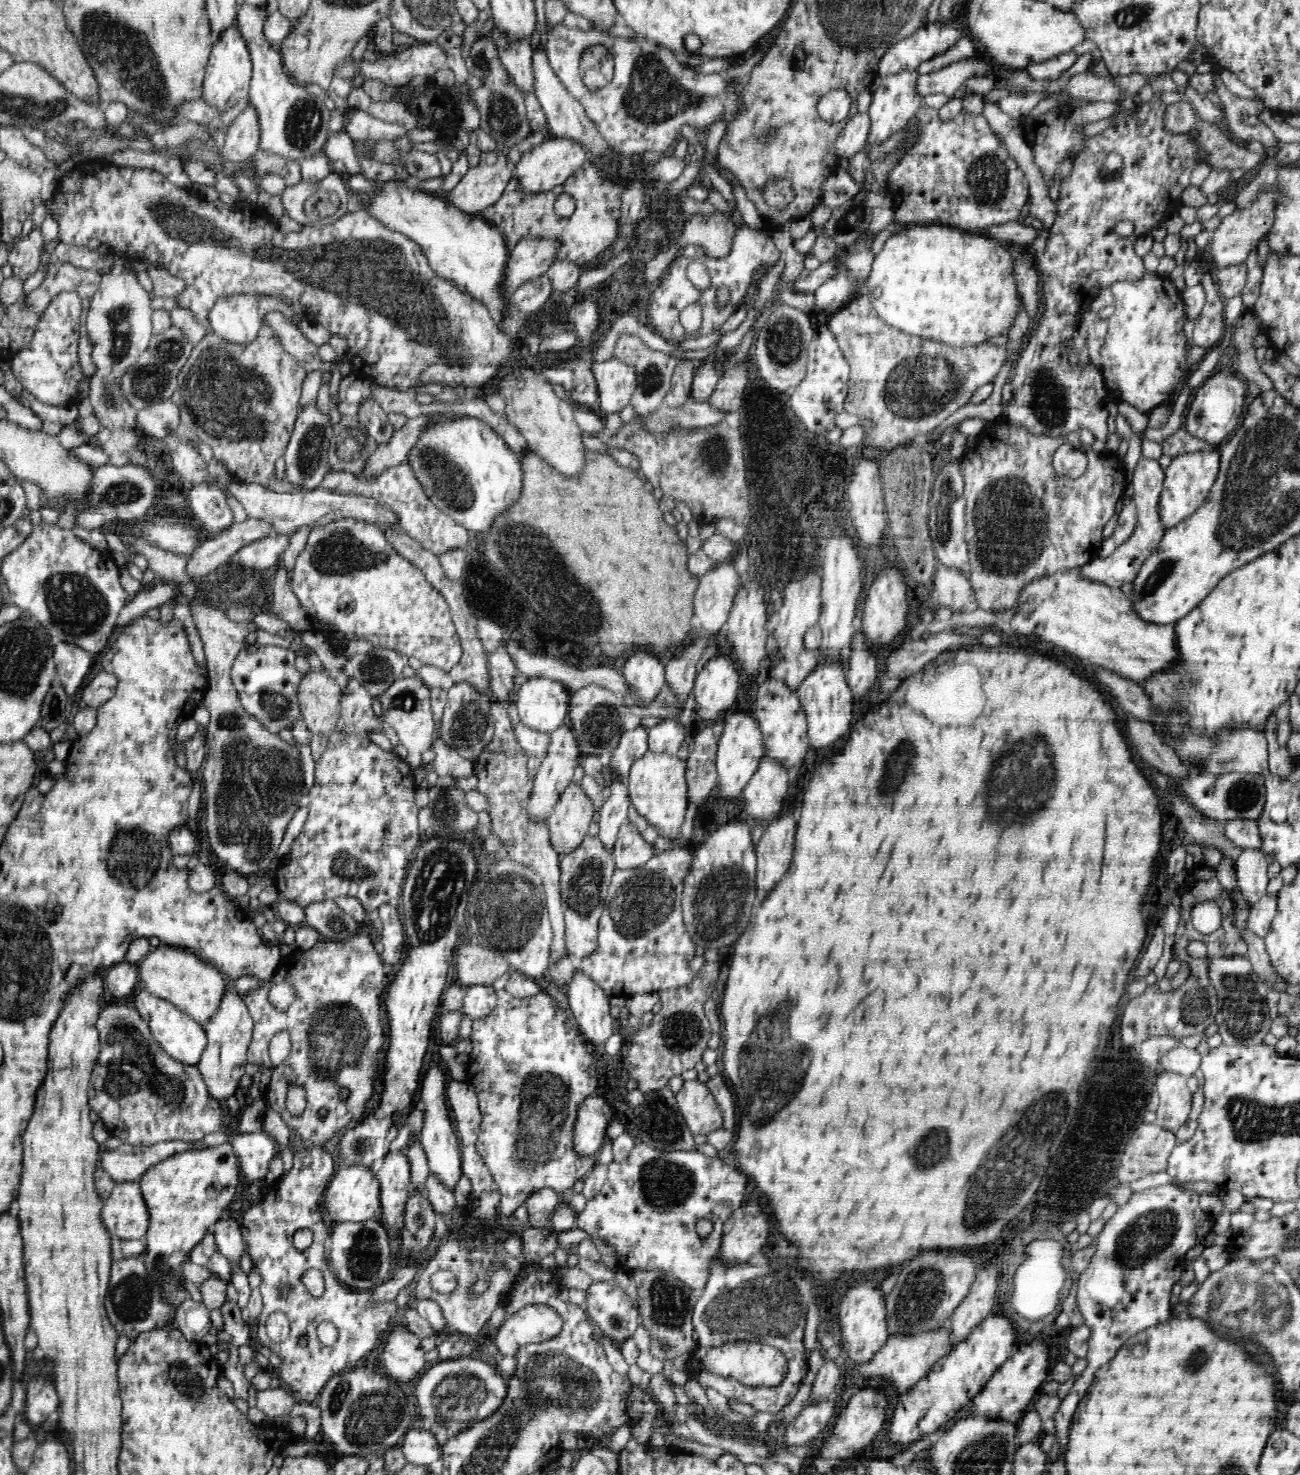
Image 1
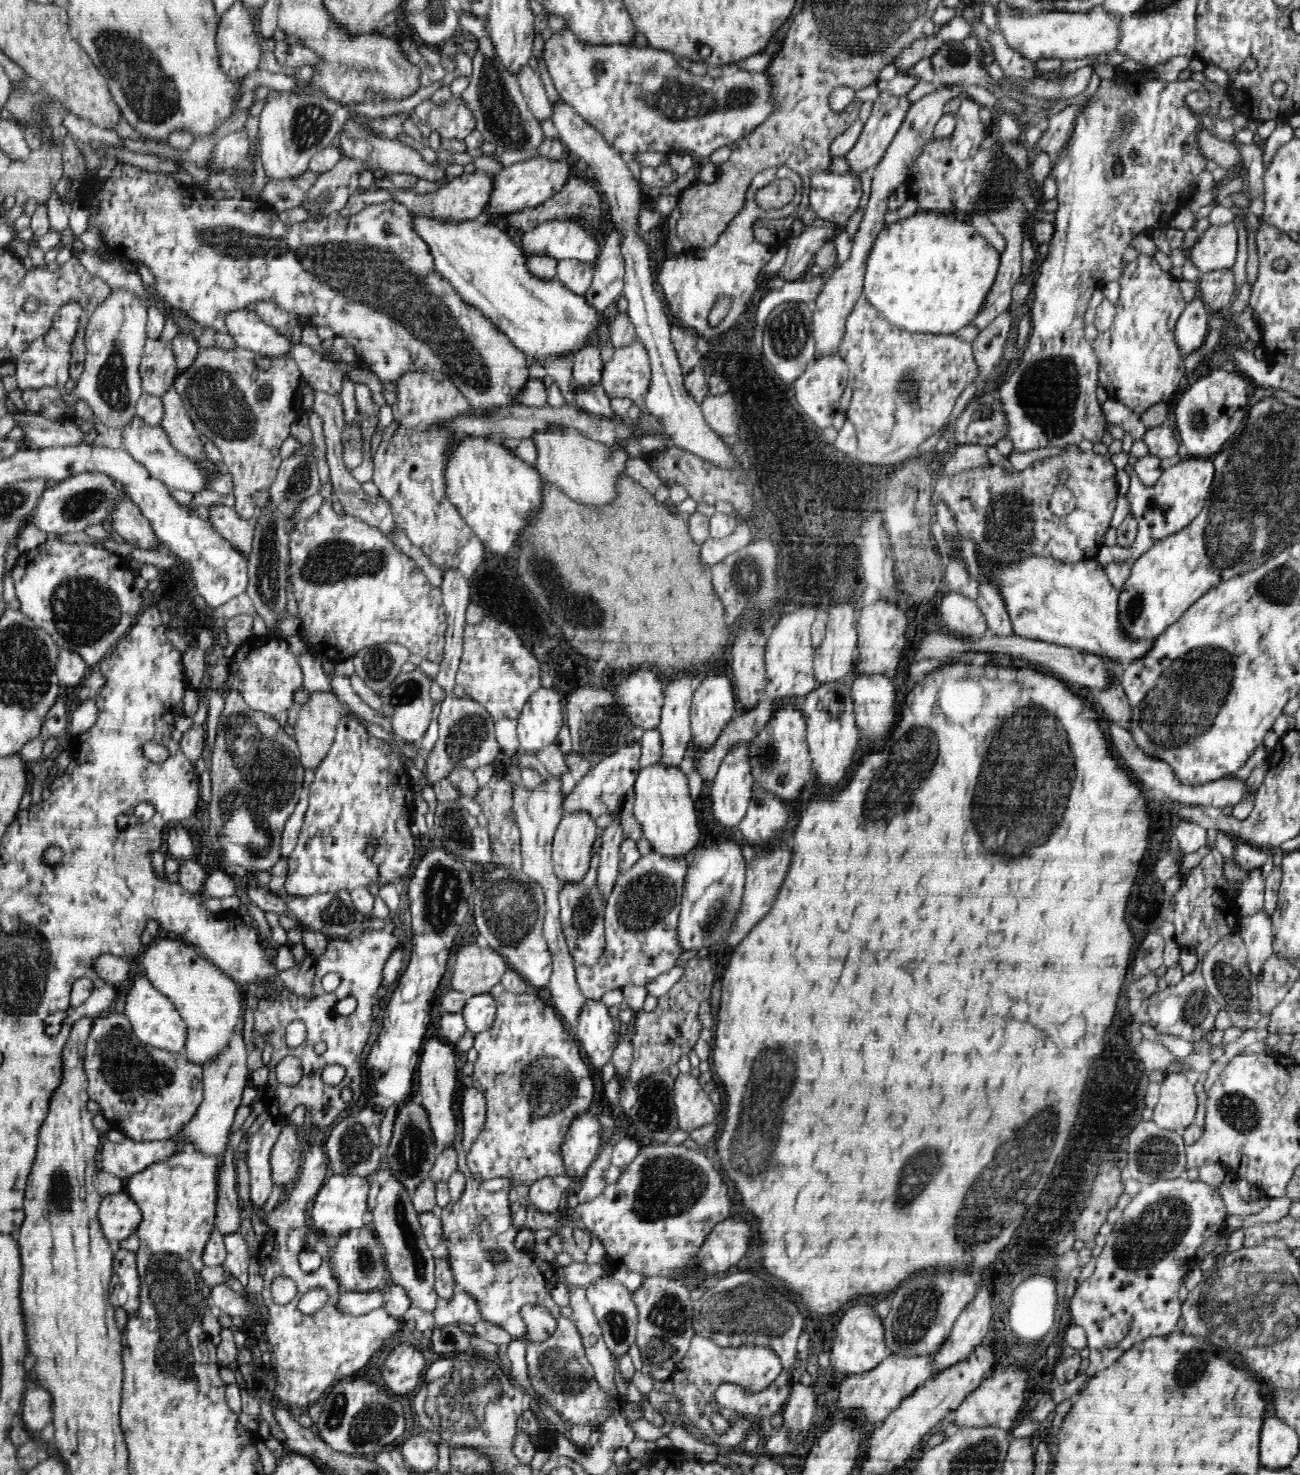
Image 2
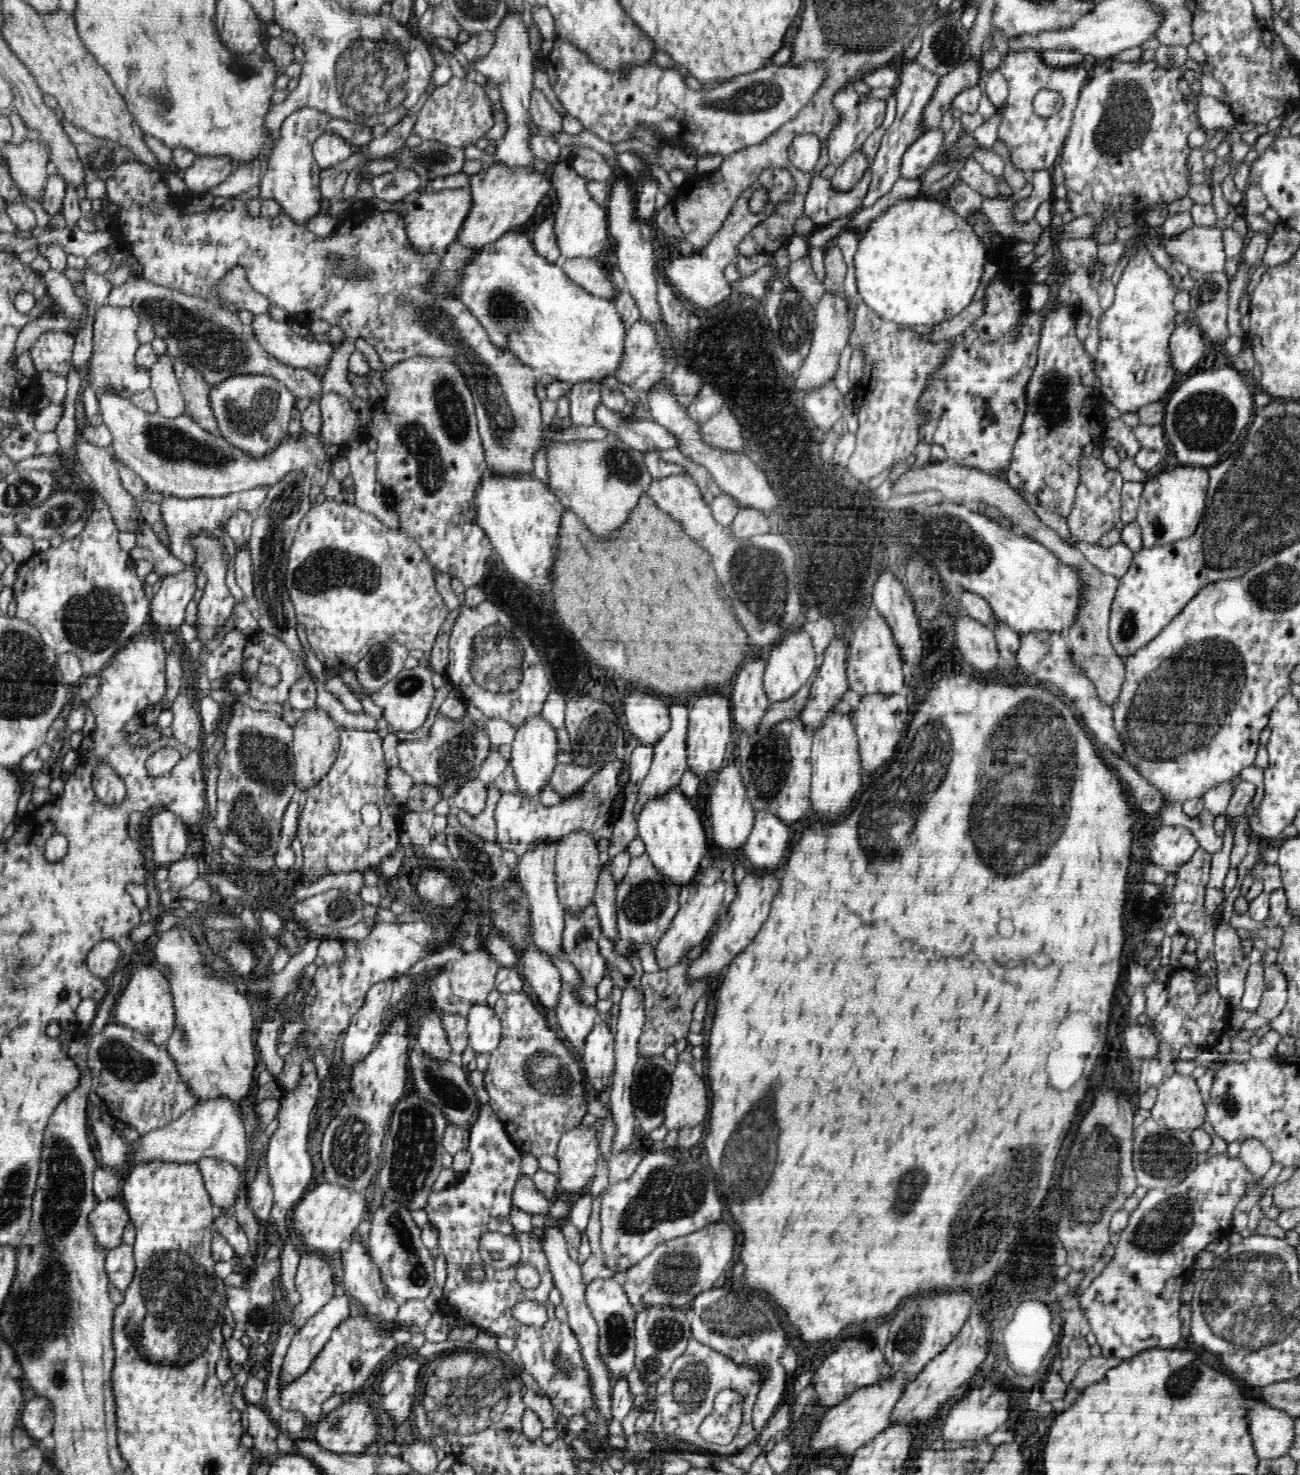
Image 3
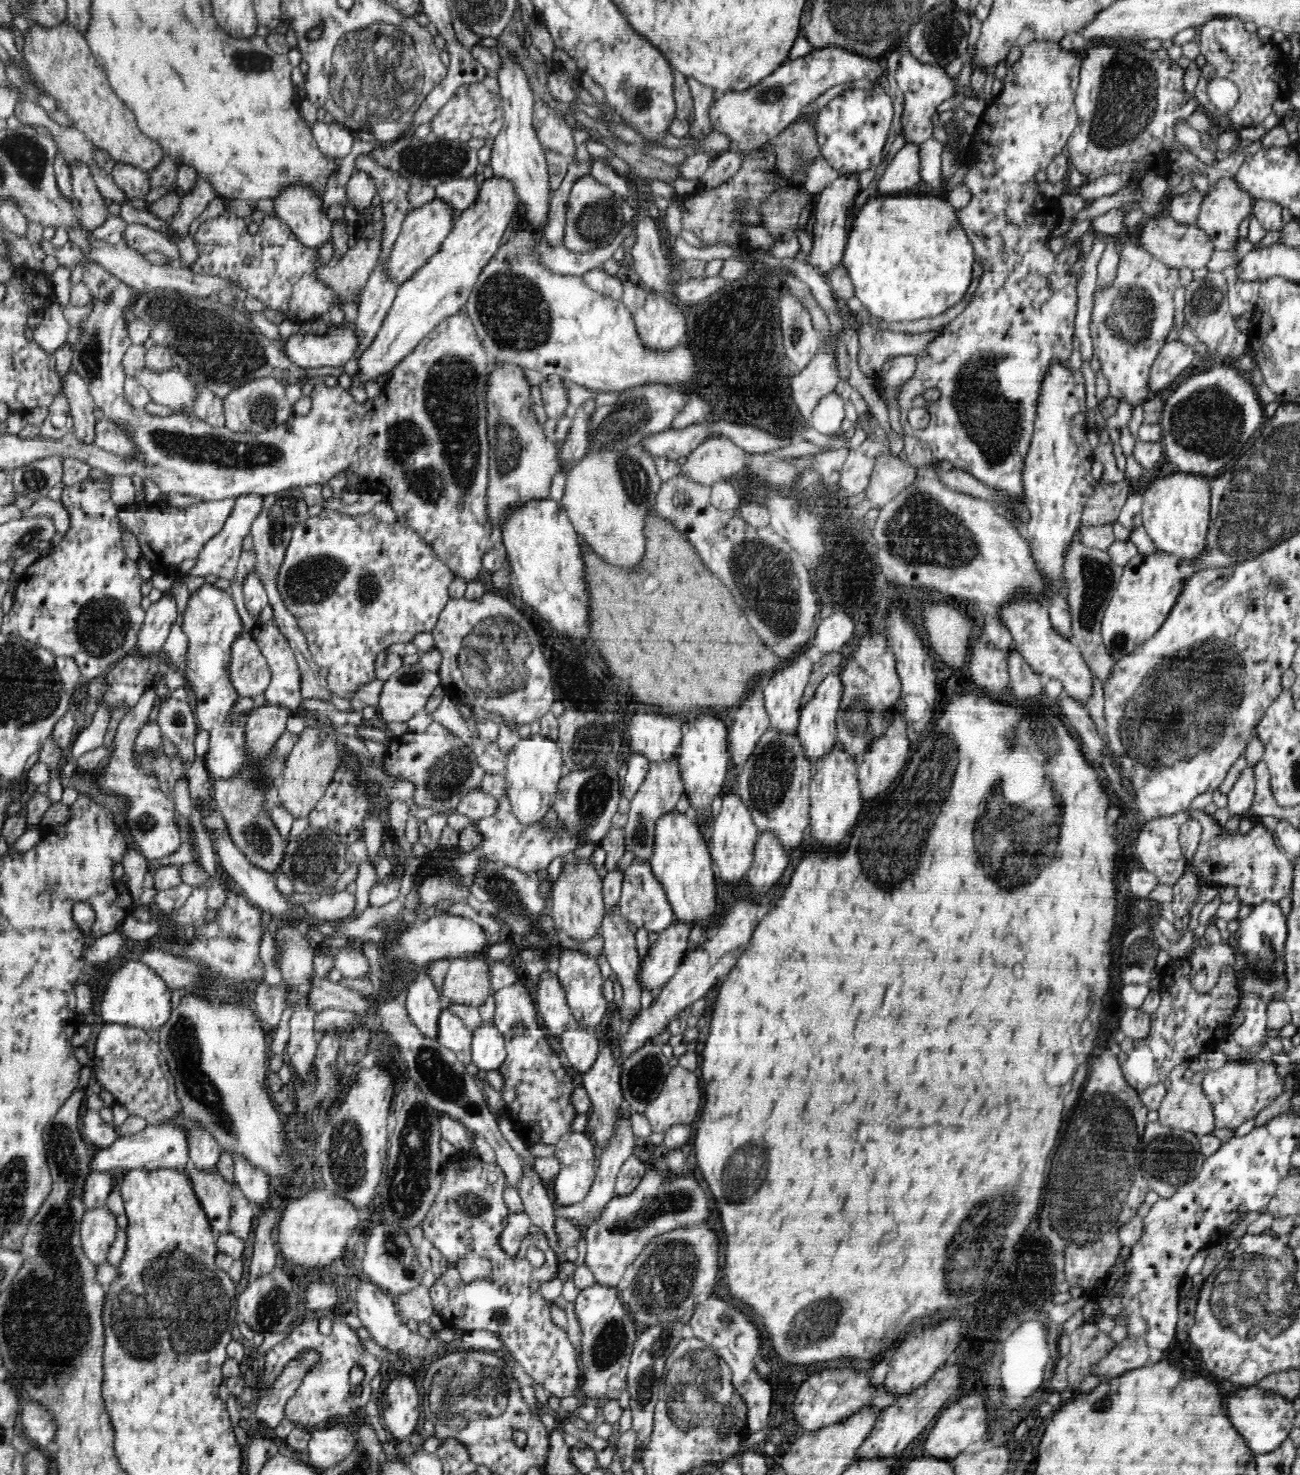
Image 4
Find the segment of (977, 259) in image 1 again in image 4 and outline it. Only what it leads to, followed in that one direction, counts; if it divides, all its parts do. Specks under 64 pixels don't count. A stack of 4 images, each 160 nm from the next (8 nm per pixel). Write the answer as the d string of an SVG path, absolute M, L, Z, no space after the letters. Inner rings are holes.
M915 189L900 193L870 196L856 212L855 219L848 220L848 240L842 264L848 271L855 288L855 296L869 314L881 317L887 323L906 322L930 318L946 312L958 304L972 282L974 249L956 214L936 192L920 194Z

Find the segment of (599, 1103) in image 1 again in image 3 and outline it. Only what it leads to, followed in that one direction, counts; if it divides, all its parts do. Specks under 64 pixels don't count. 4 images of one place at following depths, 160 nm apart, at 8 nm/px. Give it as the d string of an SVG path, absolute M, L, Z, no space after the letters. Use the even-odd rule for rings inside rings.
M580 1123L559 1140L557 1159L560 1165L558 1187L562 1195L581 1194L595 1176L598 1144L594 1126Z

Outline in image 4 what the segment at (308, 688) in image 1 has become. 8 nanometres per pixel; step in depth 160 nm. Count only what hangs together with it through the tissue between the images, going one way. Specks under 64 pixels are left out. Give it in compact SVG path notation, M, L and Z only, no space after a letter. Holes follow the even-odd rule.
M306 728L299 734L298 742L289 752L282 779L276 785L281 806L284 806L292 817L307 818L316 803L322 798L326 787L330 784L338 768L338 743L320 728Z

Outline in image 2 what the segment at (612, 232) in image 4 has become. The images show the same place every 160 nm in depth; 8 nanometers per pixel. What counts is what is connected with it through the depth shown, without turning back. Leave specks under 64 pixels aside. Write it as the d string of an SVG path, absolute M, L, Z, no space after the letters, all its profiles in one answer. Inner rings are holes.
M552 220L543 222L536 228L525 232L522 235L521 248L528 259L536 254L545 254L556 258L556 260L575 258L582 262L594 263L598 258L601 244L602 238L600 236L586 232L583 226L573 220Z

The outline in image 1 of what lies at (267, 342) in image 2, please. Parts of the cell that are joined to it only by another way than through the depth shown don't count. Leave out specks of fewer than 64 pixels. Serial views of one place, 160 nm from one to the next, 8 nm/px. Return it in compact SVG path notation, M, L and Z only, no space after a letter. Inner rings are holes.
M254 295L223 296L209 312L211 330L222 339L250 344L258 338L263 316Z

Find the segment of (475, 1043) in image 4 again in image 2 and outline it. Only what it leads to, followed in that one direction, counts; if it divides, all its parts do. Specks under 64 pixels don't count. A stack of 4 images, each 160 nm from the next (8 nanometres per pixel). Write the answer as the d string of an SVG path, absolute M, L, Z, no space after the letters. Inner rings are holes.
M490 993L466 997L462 1013L468 1031L475 1034L488 1032L496 1020L497 1004L495 998Z

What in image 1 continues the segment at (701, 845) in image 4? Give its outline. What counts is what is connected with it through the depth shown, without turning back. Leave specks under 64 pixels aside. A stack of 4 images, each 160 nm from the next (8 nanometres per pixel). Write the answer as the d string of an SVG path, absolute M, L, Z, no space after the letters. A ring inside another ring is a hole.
M646 751L634 761L627 778L627 790L632 806L647 822L656 828L661 837L671 839L681 836L681 826L684 823L688 808L686 763L672 753L657 753Z

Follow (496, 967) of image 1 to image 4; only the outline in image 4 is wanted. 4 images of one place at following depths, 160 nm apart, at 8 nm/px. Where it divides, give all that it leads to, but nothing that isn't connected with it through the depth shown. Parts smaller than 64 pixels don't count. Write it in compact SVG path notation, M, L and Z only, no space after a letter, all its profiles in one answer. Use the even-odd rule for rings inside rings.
M455 958L449 962L449 969L442 982L440 993L443 1001L448 1000L454 1004L468 1005L478 1008L484 1004L491 993L490 962L480 958Z

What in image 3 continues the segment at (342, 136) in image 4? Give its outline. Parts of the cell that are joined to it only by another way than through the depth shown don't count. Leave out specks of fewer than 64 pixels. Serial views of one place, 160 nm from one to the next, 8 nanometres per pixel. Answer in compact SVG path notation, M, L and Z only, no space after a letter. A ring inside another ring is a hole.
M331 131L324 134L314 144L312 153L321 169L333 167L335 164L350 158L356 149L340 136Z

